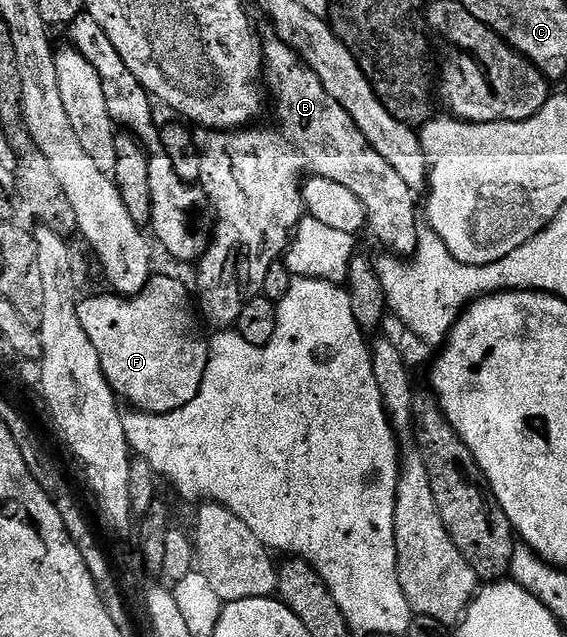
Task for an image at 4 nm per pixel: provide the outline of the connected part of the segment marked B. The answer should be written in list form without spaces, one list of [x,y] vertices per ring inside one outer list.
[[[278,36],[272,37],[272,42],[267,40],[263,44],[263,65],[266,85],[270,93],[272,90],[279,97],[279,130],[240,128],[228,132],[200,129],[195,134],[195,144],[201,156],[199,182],[209,196],[217,219],[211,247],[197,263],[200,290],[197,306],[206,321],[208,318],[213,325],[219,326],[215,328],[234,327],[245,304],[262,295],[265,272],[284,257],[296,226],[305,217],[301,185],[304,176],[328,178],[337,184],[345,184],[345,188],[365,204],[368,219],[372,223],[383,222],[383,242],[391,246],[392,255],[410,256],[419,246],[421,214],[415,211],[416,191],[411,190],[409,184],[401,180],[401,175],[373,149],[369,140],[361,136],[361,128],[357,128],[349,112],[325,92],[325,84],[321,84],[318,76],[303,63],[298,52]]]

